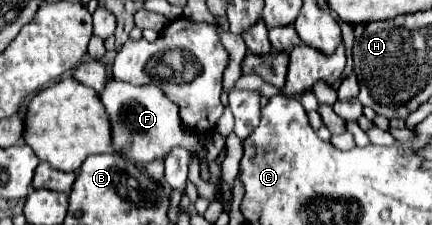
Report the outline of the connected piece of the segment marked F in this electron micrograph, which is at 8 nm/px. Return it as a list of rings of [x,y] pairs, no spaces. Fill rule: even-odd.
[[[111,79],[101,93],[101,101],[109,113],[113,125],[113,147],[121,151],[125,161],[143,167],[153,159],[165,157],[173,147],[181,145],[185,149],[201,149],[197,137],[185,137],[181,129],[181,119],[177,113],[177,105],[161,93],[155,85],[129,85],[117,79]]]

